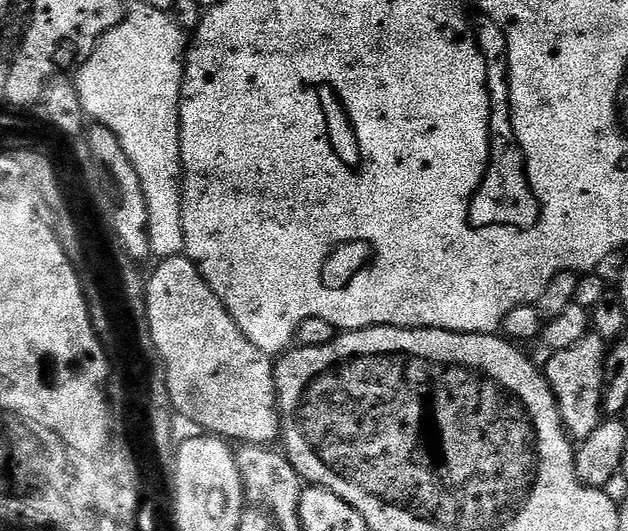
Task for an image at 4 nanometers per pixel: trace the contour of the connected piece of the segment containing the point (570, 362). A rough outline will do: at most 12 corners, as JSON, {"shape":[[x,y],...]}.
{"shape":[[589,331],[547,358],[548,385],[573,441],[602,422],[606,342]]}

